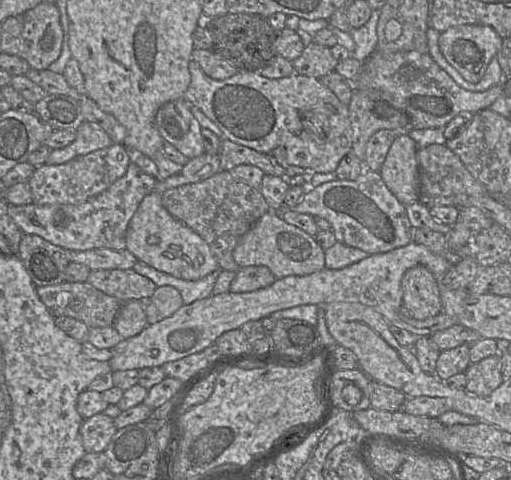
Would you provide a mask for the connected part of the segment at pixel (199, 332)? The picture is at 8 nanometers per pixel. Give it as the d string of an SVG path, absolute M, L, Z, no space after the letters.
M414 241L406 246L381 254L368 255L361 261L342 269L324 268L321 271L305 276L287 276L276 279L265 288L245 293L226 292L211 295L183 305L173 315L155 324L148 324L139 334L122 340L112 348L109 365L112 372L160 367L203 351L215 343L223 333L239 329L252 320L260 321L273 312L299 305L321 305L330 302L359 302L380 313L388 322L403 328L416 336L429 337L433 333L445 330L456 324L456 320L442 311L434 317L424 320L408 319L400 312L402 305L401 281L405 272L416 266L423 265L433 273L438 284L451 267L445 256L431 252L426 246Z

